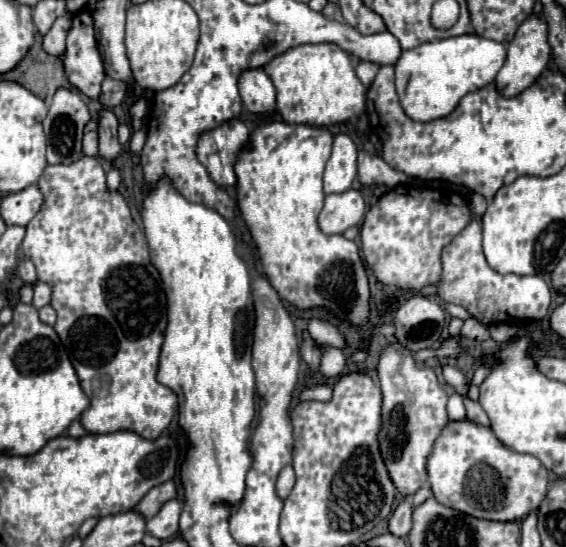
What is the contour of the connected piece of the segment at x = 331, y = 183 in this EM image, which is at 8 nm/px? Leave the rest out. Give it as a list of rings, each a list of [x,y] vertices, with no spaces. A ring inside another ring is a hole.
[[[336,135],[332,155],[324,171],[324,193],[344,193],[356,179],[356,143],[348,135]]]

